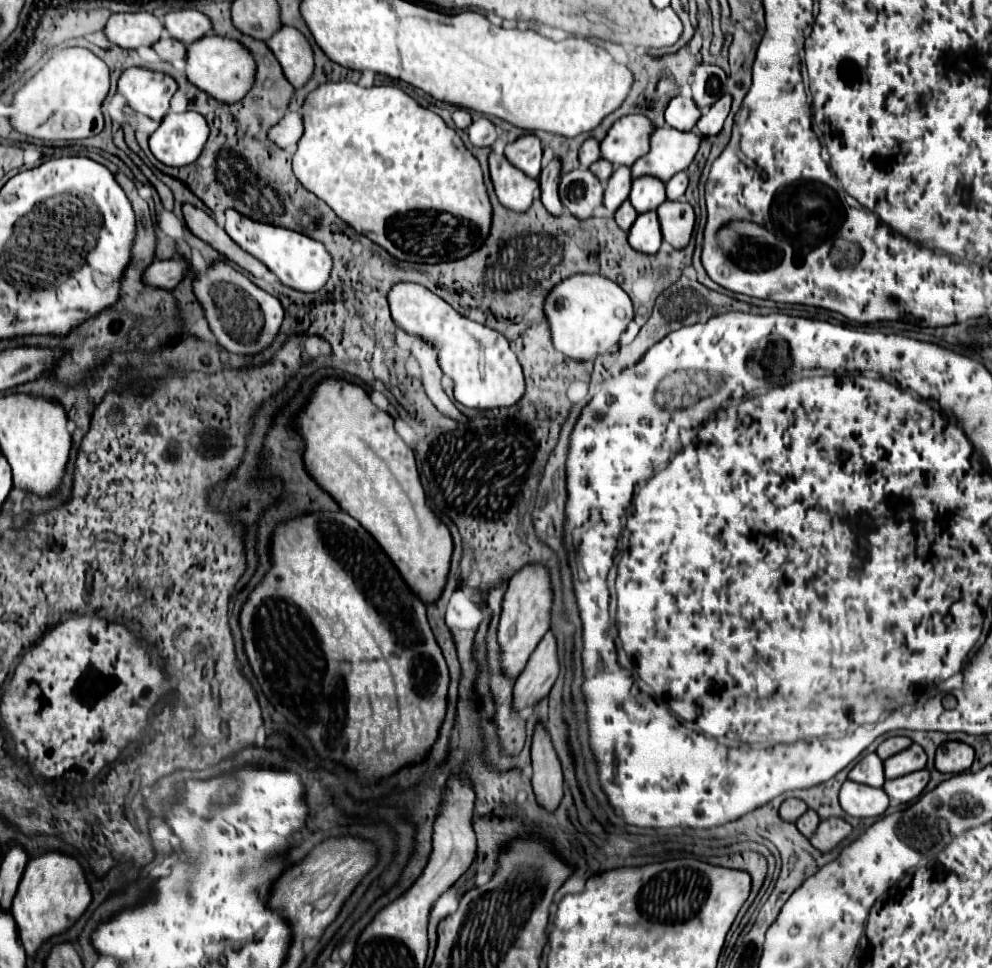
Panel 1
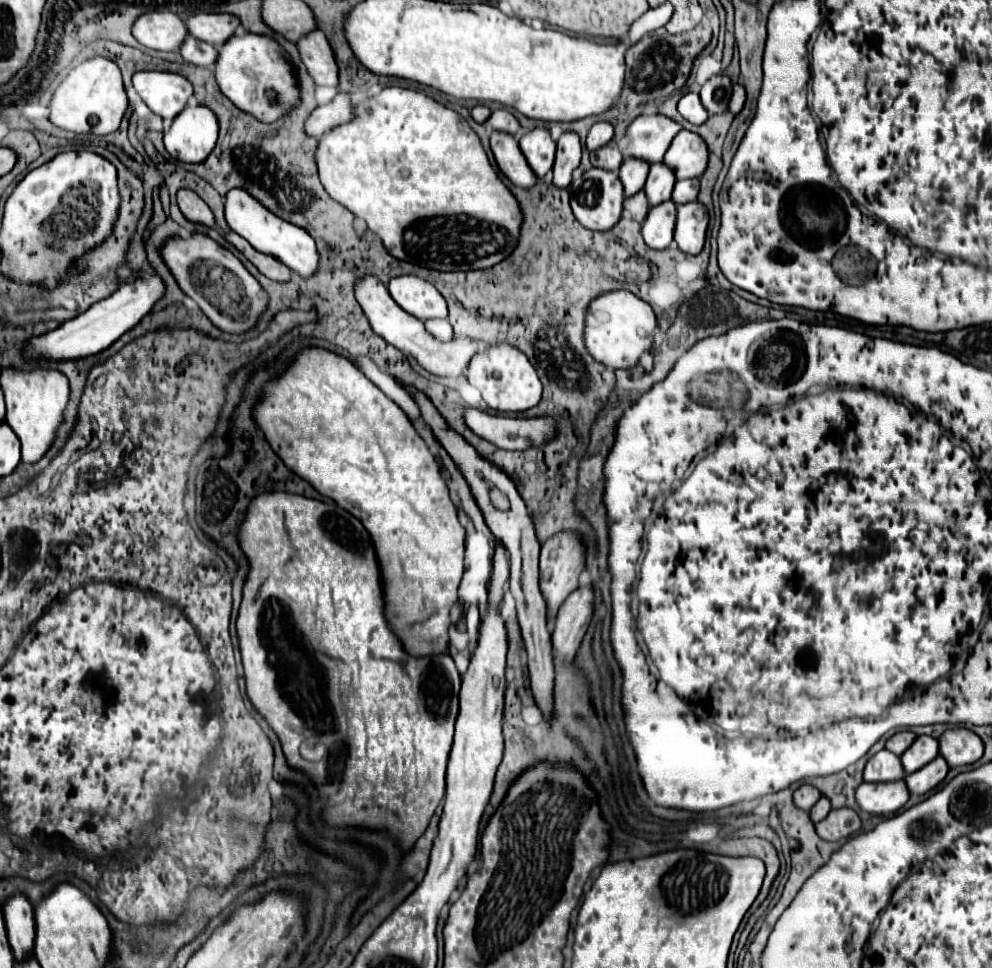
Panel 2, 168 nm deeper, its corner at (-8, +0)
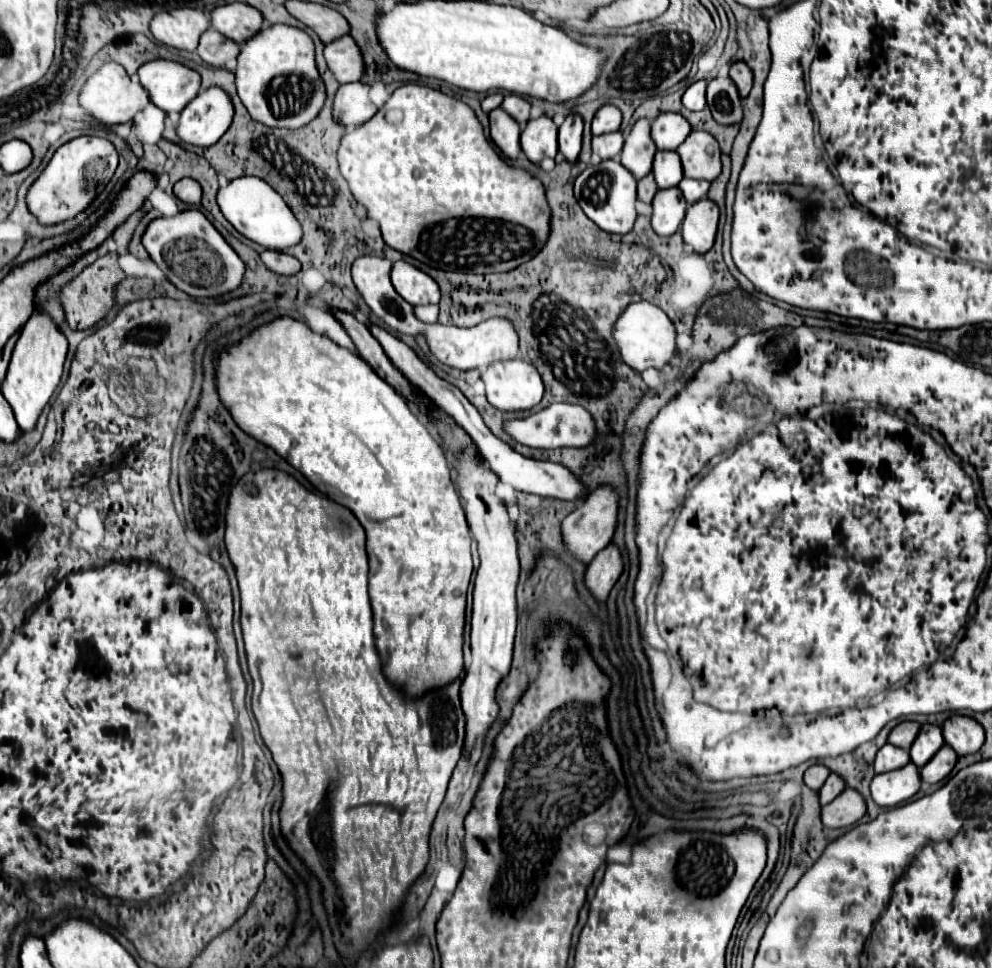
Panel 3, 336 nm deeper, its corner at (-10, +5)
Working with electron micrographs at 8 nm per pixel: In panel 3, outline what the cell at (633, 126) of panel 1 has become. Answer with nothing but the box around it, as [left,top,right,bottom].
[651,113,691,149]

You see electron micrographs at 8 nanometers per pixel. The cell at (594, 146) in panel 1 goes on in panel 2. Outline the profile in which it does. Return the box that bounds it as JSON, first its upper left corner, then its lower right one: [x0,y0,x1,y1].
[587,122,613,152]

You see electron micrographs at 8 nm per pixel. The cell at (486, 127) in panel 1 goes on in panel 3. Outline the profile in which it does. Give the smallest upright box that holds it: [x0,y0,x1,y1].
[501,95,531,127]

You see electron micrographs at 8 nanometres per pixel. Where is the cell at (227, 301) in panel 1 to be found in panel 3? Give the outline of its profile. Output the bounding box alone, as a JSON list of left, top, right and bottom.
[143,209,245,297]

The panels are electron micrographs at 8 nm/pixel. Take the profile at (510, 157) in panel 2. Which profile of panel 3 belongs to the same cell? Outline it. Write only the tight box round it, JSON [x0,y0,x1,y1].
[489,107,521,159]

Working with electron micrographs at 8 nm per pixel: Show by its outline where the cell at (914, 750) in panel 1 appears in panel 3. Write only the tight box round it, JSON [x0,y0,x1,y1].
[909,723,945,767]

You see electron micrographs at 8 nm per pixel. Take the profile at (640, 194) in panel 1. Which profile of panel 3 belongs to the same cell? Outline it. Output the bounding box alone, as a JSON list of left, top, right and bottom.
[653,151,683,189]

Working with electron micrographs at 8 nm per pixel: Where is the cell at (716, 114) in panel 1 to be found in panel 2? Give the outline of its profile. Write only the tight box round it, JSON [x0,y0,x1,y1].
[729,86,745,114]

